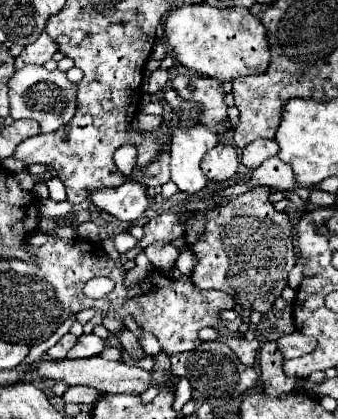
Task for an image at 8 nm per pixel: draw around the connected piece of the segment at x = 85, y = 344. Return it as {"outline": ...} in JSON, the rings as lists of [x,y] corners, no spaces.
{"outline":[[[81,335],[75,349],[71,349],[71,353],[67,355],[69,359],[85,359],[85,357],[97,357],[103,353],[105,349],[105,341],[99,339],[97,335]]]}

